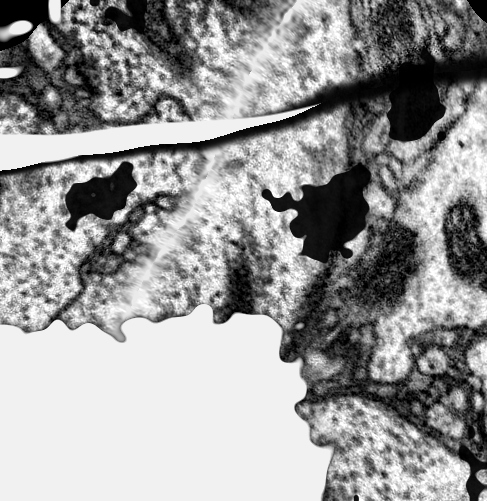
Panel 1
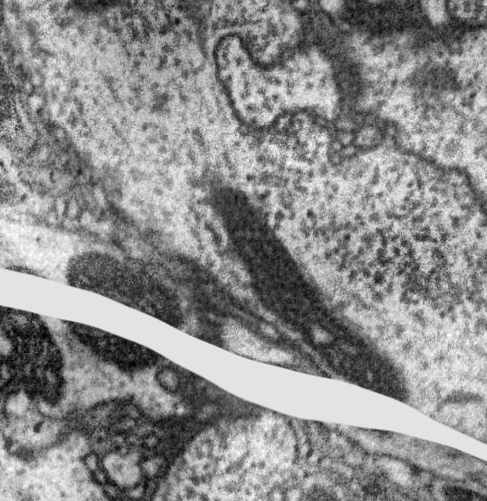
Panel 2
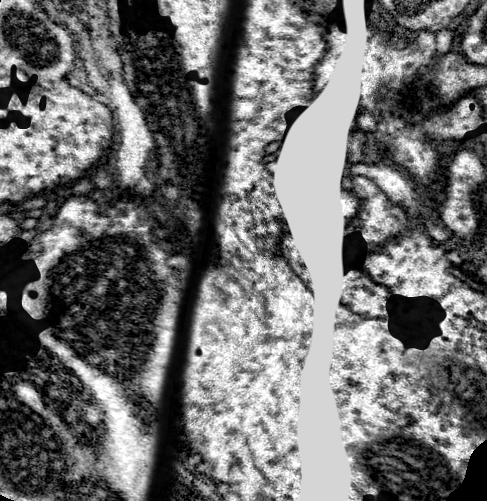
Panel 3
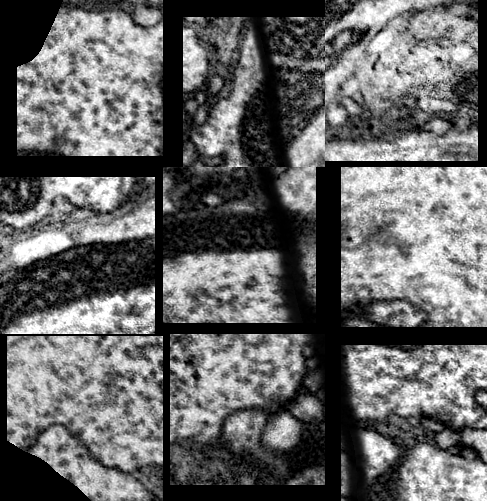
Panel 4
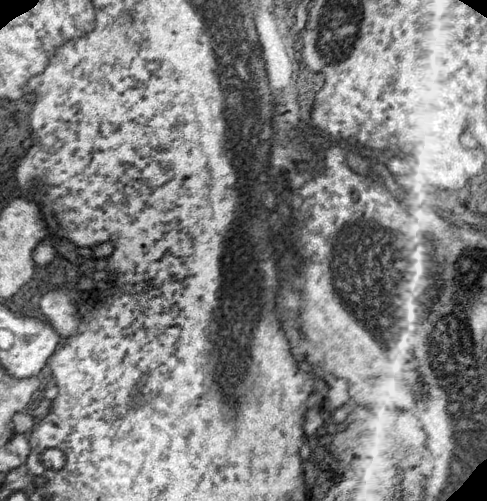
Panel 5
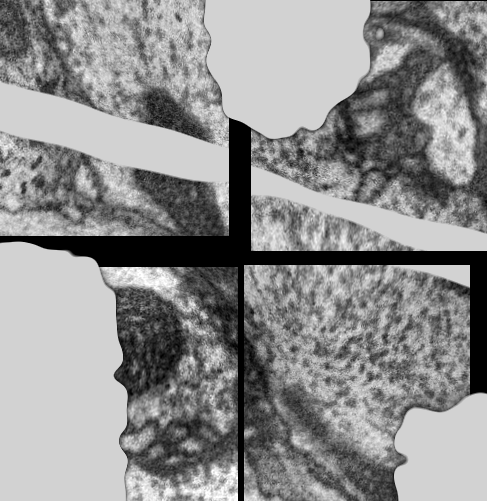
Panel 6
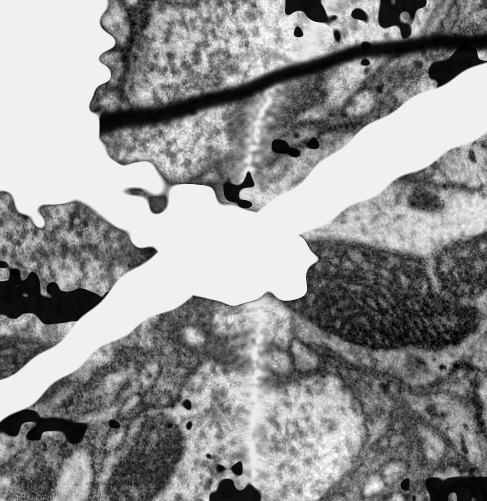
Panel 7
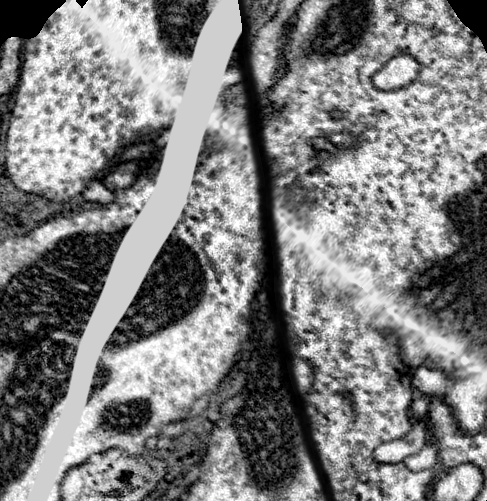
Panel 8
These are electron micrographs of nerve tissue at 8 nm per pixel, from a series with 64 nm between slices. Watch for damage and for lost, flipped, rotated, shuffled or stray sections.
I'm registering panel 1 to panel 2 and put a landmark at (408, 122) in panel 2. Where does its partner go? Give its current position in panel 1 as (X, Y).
(62, 276)

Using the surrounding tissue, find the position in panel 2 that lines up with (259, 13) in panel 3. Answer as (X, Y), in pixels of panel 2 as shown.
(475, 234)

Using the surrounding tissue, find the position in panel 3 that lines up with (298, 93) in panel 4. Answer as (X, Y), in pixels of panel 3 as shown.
(97, 343)

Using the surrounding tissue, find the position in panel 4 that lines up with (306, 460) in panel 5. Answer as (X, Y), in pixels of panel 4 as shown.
(402, 136)

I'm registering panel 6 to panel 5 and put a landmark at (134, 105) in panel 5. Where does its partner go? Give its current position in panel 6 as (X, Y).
(397, 373)

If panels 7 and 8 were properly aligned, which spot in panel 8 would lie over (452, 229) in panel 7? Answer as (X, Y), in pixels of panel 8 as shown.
(94, 406)

